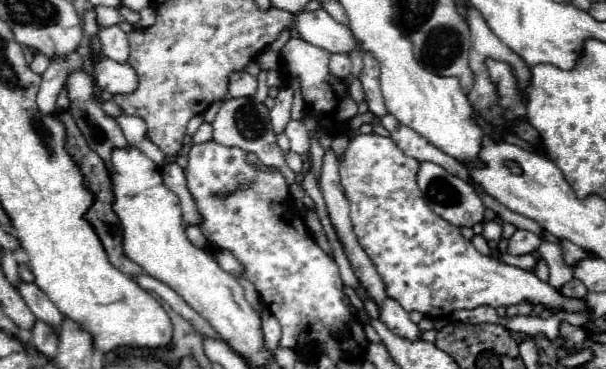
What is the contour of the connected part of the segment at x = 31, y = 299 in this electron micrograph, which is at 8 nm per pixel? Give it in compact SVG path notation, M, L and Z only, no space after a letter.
M20 280L18 292L20 292L20 296L24 298L24 302L28 304L28 308L34 312L34 316L38 320L44 320L44 322L48 322L56 328L62 324L64 316L60 314L60 310L48 300L48 296L36 284L28 284L28 282Z

